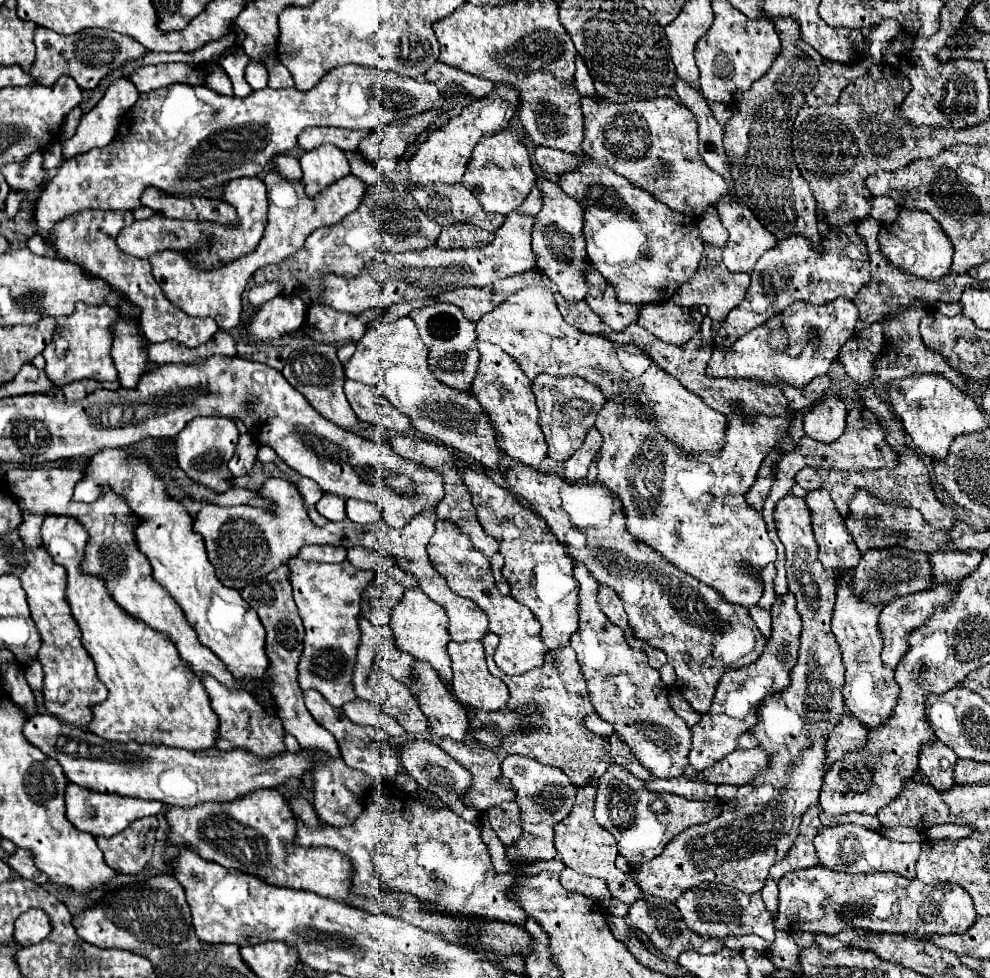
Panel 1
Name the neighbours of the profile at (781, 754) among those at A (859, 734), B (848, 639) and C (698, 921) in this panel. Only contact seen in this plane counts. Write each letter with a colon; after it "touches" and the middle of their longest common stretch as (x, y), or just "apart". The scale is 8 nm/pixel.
A: touches (826, 737)
B: touches (837, 642)
C: touches (717, 883)

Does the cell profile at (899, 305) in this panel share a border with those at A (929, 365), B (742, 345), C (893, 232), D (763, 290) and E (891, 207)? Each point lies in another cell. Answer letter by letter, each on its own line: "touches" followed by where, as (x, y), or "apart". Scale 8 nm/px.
A: touches (906, 309)
B: touches (857, 307)
C: touches (899, 266)
D: touches (864, 283)
E: touches (876, 219)

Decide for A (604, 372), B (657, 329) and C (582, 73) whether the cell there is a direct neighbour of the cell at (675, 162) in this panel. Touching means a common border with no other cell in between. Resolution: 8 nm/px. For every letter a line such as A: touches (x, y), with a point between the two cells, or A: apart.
A: apart
B: apart
C: touches (588, 96)

